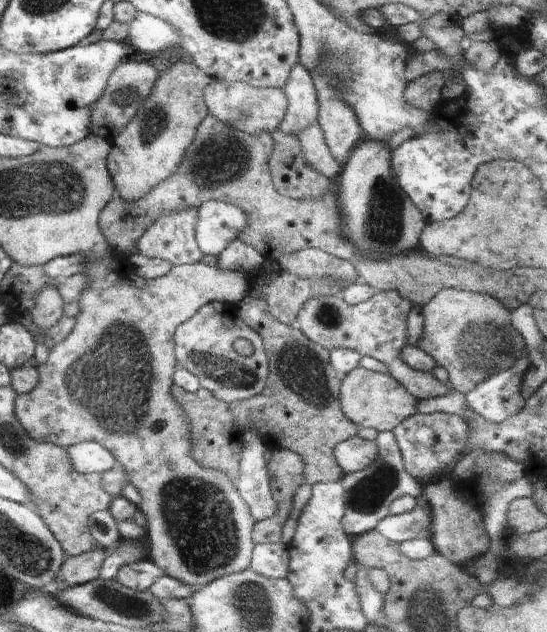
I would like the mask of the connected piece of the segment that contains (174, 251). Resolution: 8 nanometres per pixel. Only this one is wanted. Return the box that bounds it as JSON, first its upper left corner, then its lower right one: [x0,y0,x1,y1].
[135,207,205,266]

